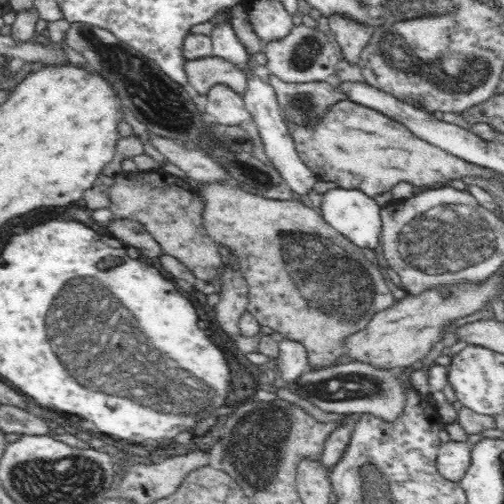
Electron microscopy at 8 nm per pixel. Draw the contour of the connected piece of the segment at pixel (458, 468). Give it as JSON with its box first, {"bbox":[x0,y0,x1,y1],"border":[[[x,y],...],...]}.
{"bbox":[436,440,471,483],"border":[[[452,440],[443,443],[438,448],[436,466],[444,478],[459,483],[464,478],[465,472],[468,472],[468,466],[471,460],[471,445],[467,442],[456,442]]]}

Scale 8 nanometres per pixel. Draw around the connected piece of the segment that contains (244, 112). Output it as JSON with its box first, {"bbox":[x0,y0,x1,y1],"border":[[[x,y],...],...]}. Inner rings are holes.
{"bbox":[205,84,252,125],"border":[[[215,84],[207,92],[208,105],[205,112],[221,125],[241,125],[252,121],[252,115],[246,108],[244,97],[226,84]]]}

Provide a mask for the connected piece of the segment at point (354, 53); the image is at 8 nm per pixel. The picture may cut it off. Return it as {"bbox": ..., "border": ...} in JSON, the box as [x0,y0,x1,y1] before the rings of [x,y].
{"bbox":[327,13,378,66],"border":[[[341,13],[327,17],[329,27],[347,59],[349,66],[358,66],[360,54],[378,26],[360,24],[356,19]]]}

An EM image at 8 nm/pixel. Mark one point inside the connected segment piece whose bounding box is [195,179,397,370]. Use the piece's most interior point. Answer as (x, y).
(306, 280)

